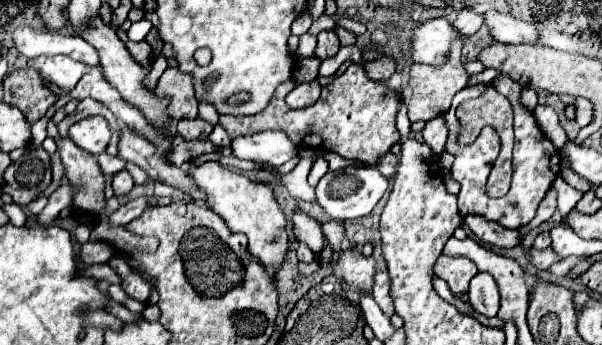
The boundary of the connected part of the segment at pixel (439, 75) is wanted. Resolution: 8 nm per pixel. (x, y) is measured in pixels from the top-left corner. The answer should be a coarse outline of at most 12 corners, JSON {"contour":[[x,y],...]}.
{"contour":[[455,43],[443,67],[411,67],[409,121],[445,115],[471,75]]}

